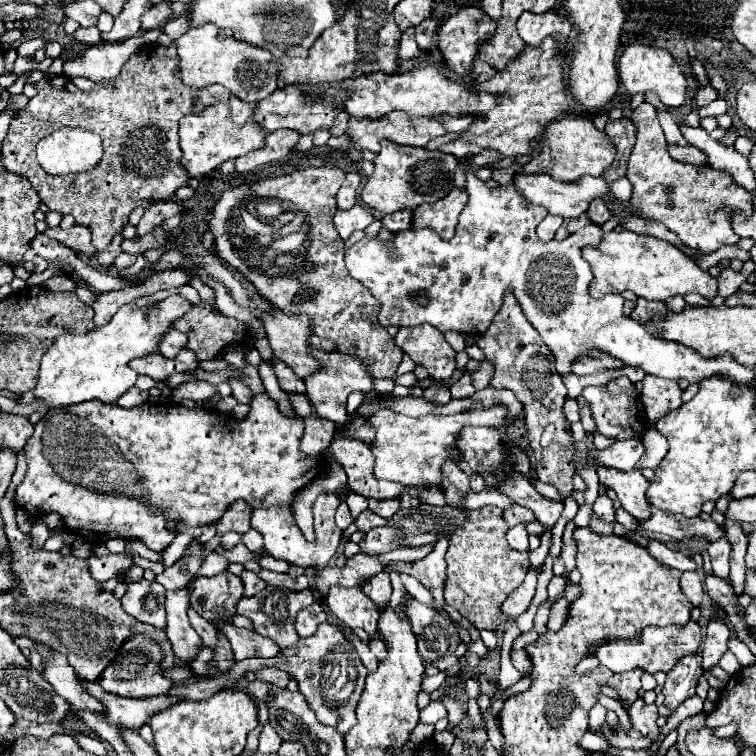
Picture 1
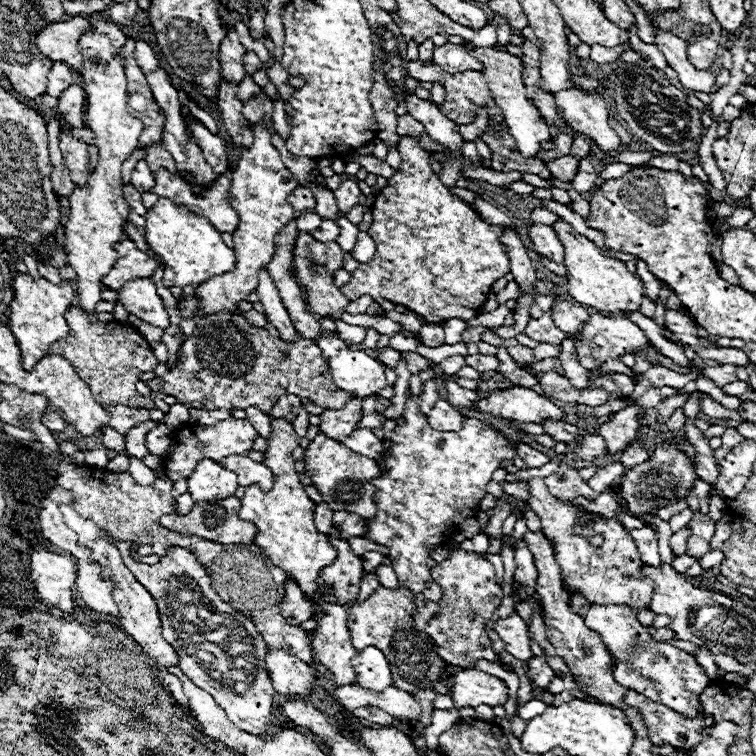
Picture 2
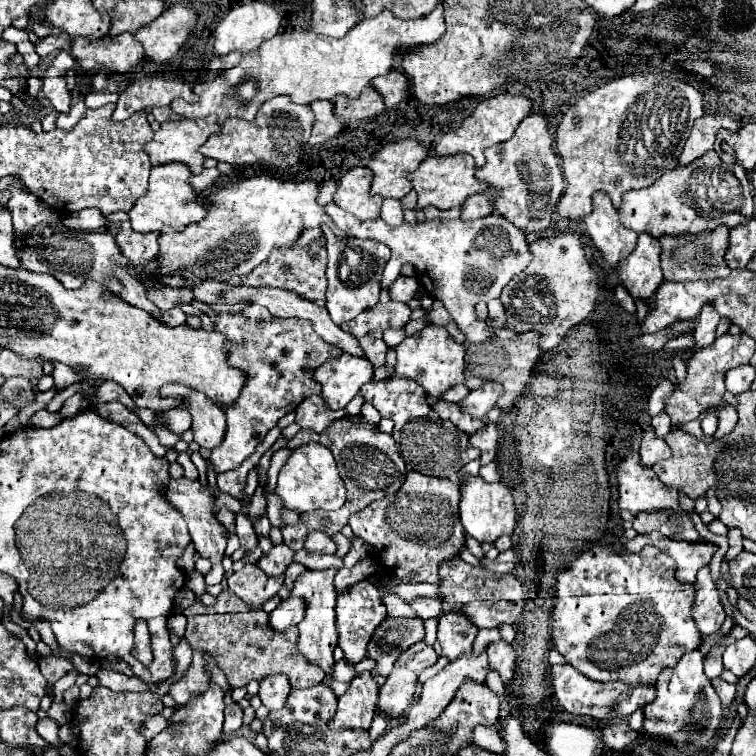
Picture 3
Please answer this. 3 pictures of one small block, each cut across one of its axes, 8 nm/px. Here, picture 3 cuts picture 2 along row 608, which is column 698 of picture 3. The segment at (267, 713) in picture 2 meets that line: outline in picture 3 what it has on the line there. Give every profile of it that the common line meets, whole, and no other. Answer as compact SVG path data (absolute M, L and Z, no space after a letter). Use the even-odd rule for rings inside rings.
M710 150L704 156L700 156L698 160L694 160L694 164L678 166L676 170L664 174L652 186L626 192L624 204L618 210L618 214L620 214L622 226L634 230L636 234L646 232L654 238L680 236L680 234L694 234L696 236L700 232L714 230L718 226L726 226L732 230L736 226L746 224L746 220L750 220L754 216L754 200L752 200L752 188L750 188L750 180L746 176L746 170L738 168L738 164L736 164L736 174L734 174L734 170L728 164L724 164L714 150Z

